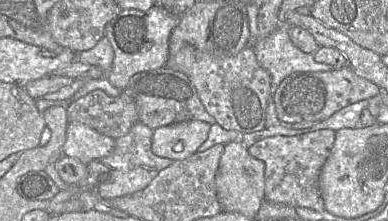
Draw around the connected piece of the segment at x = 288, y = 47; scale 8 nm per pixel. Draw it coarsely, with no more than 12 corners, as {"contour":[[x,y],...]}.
{"contour":[[281,24],[253,45],[271,96],[292,73],[334,69],[296,47]]}

